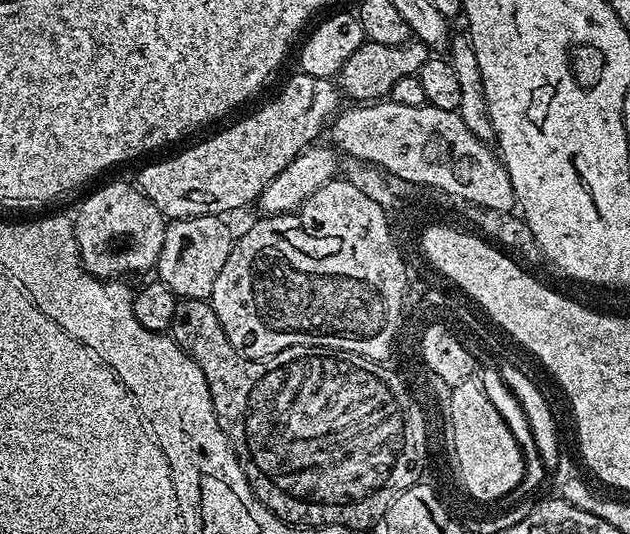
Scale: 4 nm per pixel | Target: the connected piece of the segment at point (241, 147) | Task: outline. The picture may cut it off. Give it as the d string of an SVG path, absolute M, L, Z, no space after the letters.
M294 73L281 94L250 117L211 134L206 141L174 157L143 166L135 178L137 188L169 219L226 215L232 209L253 205L283 167L310 148L320 133L322 136L327 122L343 105L343 94L330 78Z

